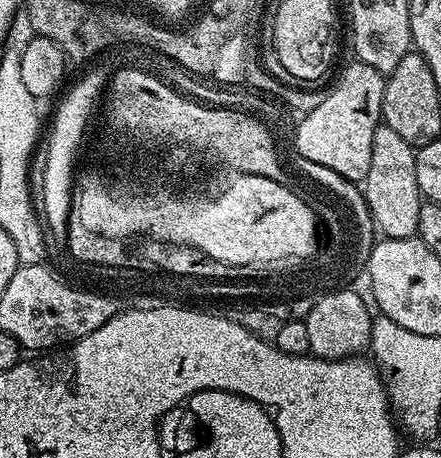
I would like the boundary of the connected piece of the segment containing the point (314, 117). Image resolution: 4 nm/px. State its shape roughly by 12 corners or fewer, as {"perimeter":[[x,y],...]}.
{"perimeter":[[359,62],[299,117],[295,155],[369,173],[385,73]]}

